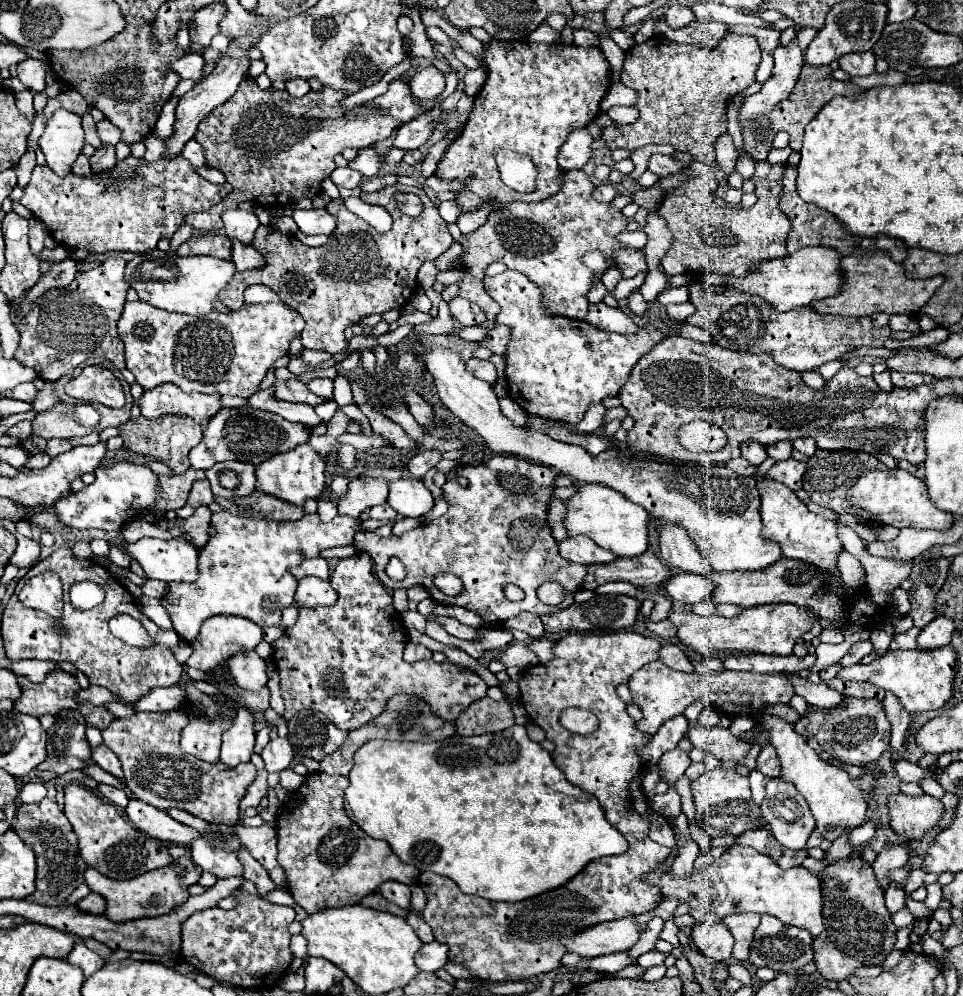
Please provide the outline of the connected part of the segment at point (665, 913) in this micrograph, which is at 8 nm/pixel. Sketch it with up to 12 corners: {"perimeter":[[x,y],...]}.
{"perimeter":[[661,900],[653,912],[643,914],[643,922],[653,916],[671,920],[679,900]]}

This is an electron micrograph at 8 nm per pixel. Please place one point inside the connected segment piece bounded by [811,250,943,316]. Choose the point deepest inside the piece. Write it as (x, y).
(873, 283)

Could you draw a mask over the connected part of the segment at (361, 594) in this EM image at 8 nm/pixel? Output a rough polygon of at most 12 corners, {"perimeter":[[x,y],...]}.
{"perimeter":[[371,556],[271,644],[285,720],[355,730],[417,694],[443,720],[487,694],[453,662],[405,662]]}

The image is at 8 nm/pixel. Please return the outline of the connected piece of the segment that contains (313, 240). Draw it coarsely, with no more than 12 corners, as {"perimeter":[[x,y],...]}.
{"perimeter":[[297,232],[303,244],[313,248],[325,246],[329,236],[307,236]]}

